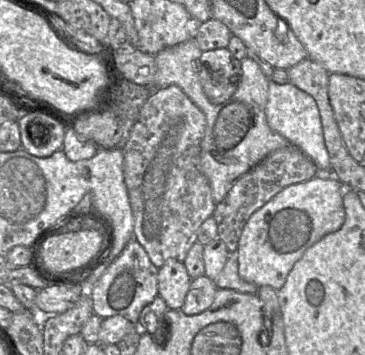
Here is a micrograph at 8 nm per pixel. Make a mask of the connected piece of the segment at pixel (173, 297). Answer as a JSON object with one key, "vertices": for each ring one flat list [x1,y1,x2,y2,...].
{"vertices":[[169,259,158,268,158,295,170,309,180,309,184,305,192,278,184,262]]}

